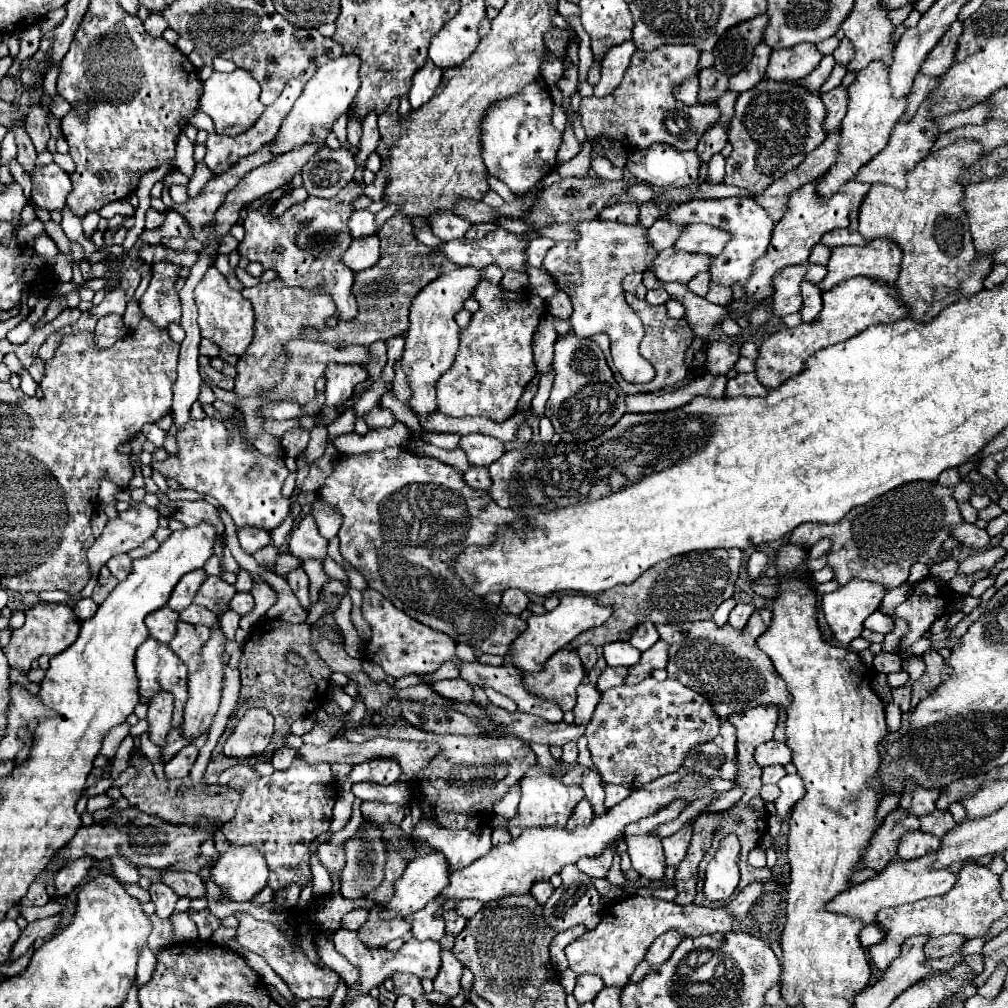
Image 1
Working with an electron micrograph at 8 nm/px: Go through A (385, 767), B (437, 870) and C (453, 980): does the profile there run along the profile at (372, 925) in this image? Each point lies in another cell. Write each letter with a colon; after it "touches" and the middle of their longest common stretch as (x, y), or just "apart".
A: apart
B: touches (383, 918)
C: apart

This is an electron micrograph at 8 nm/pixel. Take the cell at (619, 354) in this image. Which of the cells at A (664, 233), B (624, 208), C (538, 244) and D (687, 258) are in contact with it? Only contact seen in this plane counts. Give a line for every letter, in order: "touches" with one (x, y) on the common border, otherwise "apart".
A: touches (651, 242)
B: touches (618, 221)
C: touches (546, 253)
D: touches (652, 261)

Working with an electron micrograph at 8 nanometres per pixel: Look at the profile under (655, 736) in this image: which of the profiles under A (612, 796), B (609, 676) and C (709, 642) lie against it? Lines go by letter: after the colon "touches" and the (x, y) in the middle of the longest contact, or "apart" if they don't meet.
A: touches (619, 785)
B: touches (611, 688)
C: touches (697, 693)

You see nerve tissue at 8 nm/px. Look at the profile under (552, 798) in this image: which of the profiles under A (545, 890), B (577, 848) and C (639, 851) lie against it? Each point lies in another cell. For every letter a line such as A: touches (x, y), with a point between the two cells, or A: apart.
A: apart
B: touches (539, 826)
C: apart

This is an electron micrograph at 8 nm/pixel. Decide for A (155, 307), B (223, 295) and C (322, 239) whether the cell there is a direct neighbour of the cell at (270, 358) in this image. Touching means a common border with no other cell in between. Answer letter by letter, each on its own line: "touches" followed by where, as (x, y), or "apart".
A: apart
B: touches (254, 323)
C: touches (311, 288)

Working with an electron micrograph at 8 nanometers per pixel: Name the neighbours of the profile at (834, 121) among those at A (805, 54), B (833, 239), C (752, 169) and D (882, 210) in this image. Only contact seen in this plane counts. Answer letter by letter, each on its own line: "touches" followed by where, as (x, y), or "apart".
A: apart
B: apart
C: touches (824, 114)
D: apart

